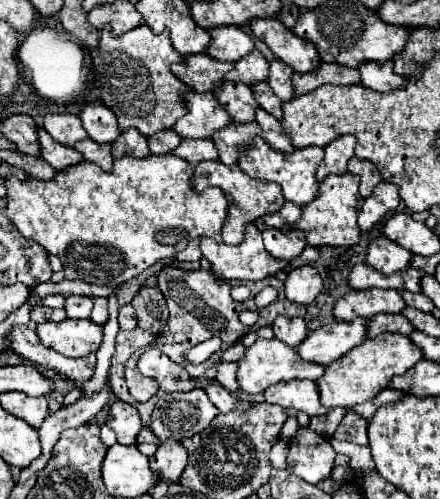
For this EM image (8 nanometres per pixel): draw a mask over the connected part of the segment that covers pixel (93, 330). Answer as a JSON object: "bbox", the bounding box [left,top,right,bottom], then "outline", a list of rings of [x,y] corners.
{"bbox":[37,319,103,357],"outline":[[[65,319],[61,323],[41,323],[37,337],[45,347],[55,349],[65,357],[85,357],[95,353],[103,339],[101,325],[91,319]]]}

